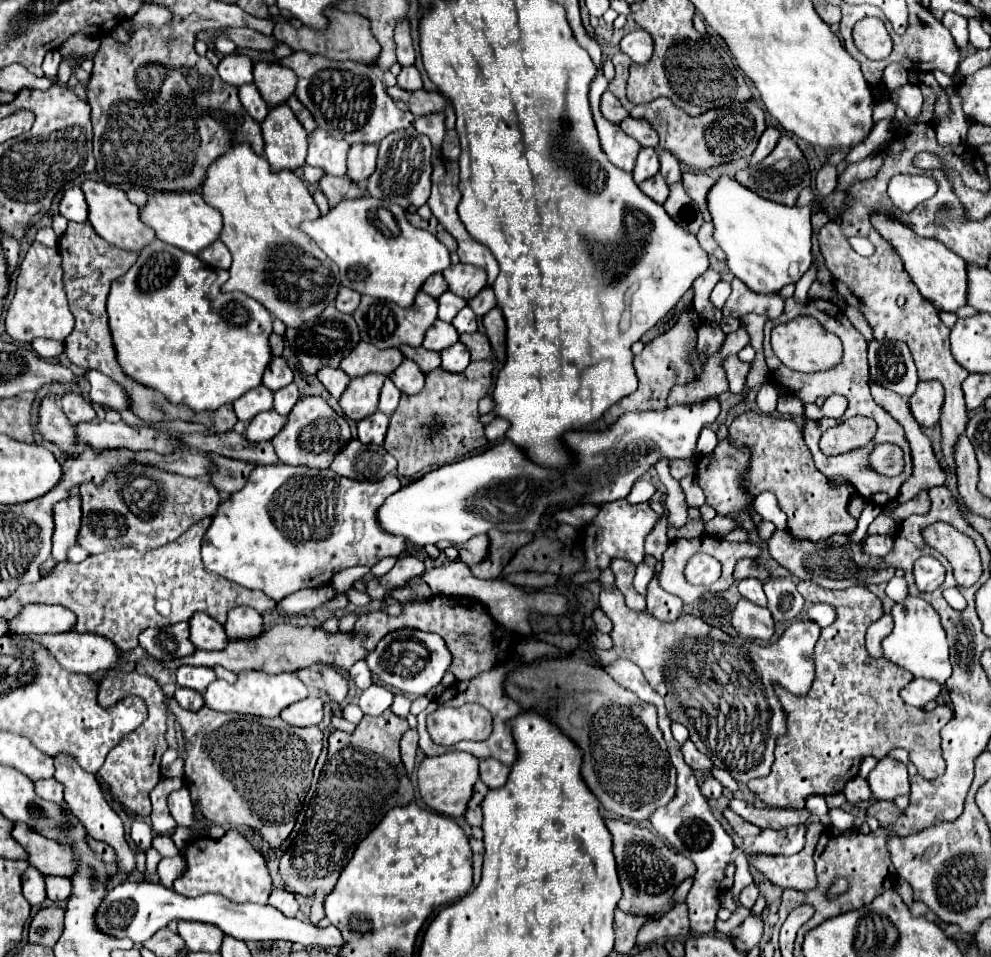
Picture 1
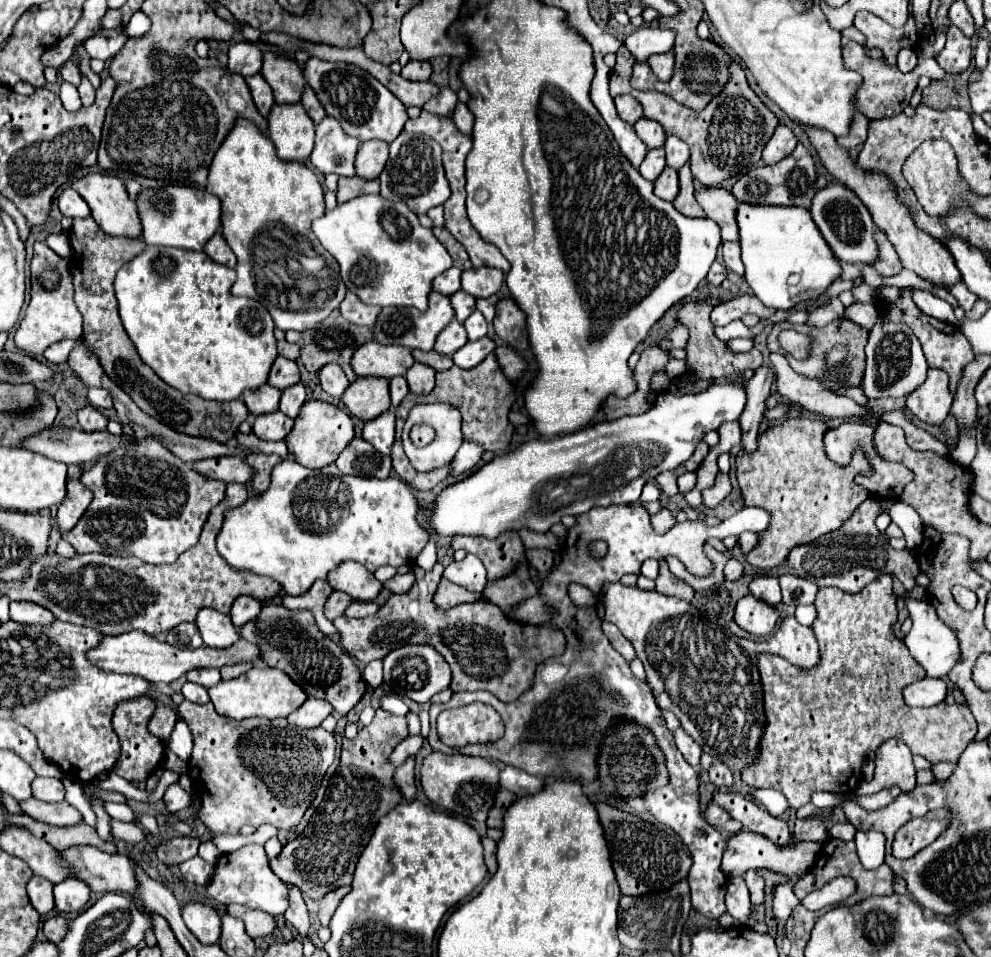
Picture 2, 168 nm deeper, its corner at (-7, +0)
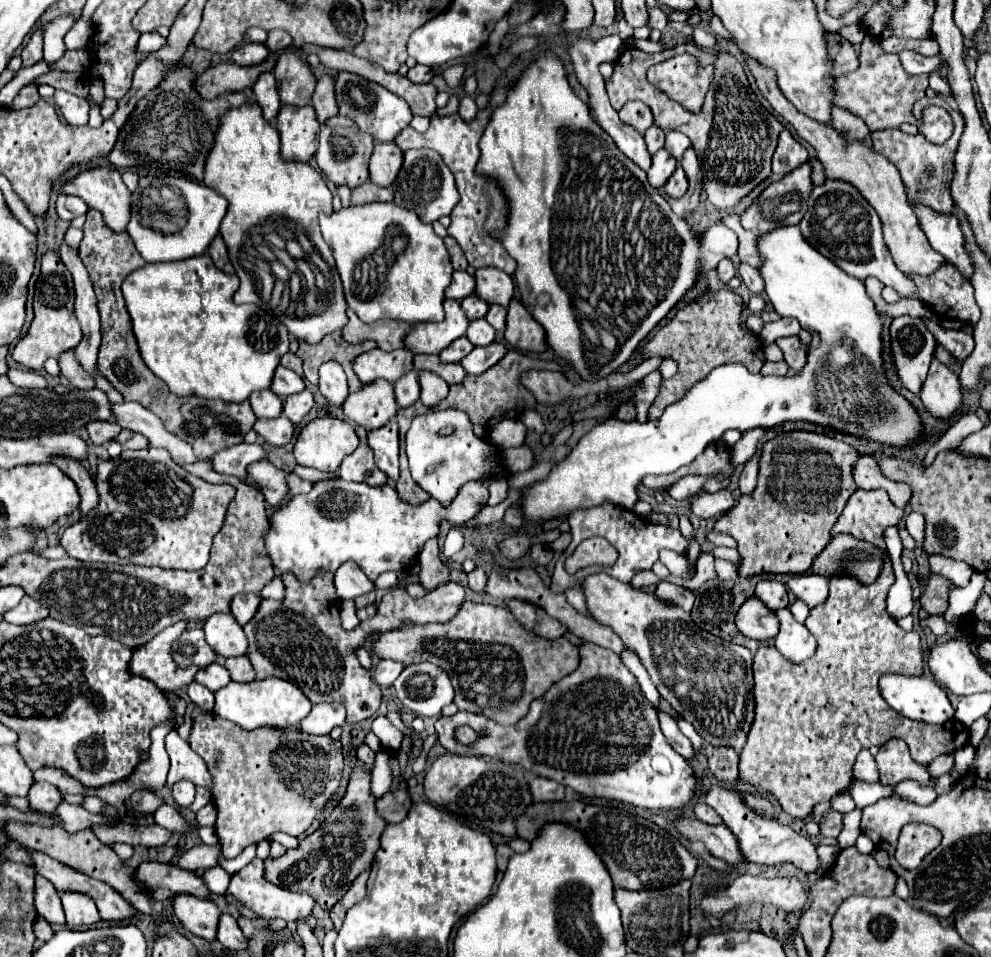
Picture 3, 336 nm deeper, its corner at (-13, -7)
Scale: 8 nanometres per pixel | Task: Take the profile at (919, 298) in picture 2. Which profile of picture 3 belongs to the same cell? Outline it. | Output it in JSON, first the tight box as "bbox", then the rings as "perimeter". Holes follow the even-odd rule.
{"bbox":[799,180,917,298],"perimeter":[[[827,180],[823,186],[815,186],[809,198],[809,210],[799,226],[803,236],[823,256],[833,260],[847,274],[859,280],[875,276],[885,286],[891,286],[893,290],[897,290],[897,294],[903,298],[909,298],[917,292],[917,284],[913,282],[913,278],[909,278],[895,266],[891,252],[883,242],[881,222],[877,212],[851,184],[841,180]]]}

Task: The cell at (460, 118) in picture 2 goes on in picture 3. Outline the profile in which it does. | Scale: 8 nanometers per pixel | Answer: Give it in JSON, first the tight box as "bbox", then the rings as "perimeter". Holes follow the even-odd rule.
{"bbox":[459,98,477,122],"perimeter":[[[461,98],[459,102],[459,116],[467,122],[471,122],[475,116],[477,116],[477,106],[475,106],[475,100],[471,98]]]}

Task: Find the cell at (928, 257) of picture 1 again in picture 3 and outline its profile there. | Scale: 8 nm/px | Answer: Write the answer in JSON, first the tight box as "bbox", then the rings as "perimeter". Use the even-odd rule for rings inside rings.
{"bbox":[747,58,945,276],"perimeter":[[[747,58],[747,64],[749,64],[749,68],[751,68],[751,72],[757,80],[759,90],[769,100],[769,104],[795,128],[795,132],[805,142],[809,142],[817,150],[817,158],[823,164],[827,178],[843,180],[843,182],[853,184],[861,192],[861,196],[877,210],[877,214],[881,218],[881,224],[883,224],[885,242],[887,242],[887,246],[893,254],[893,262],[897,264],[897,268],[905,274],[923,274],[923,276],[935,274],[941,268],[941,264],[945,262],[945,258],[939,252],[935,252],[931,248],[929,240],[925,238],[925,232],[921,230],[919,220],[917,220],[917,216],[915,216],[915,212],[913,212],[913,208],[907,200],[905,184],[901,182],[897,166],[893,166],[893,162],[889,162],[883,156],[875,154],[869,146],[865,146],[861,142],[847,144],[833,126],[815,122],[809,116],[801,114],[791,102],[785,100],[785,96],[777,88],[777,80],[775,80],[773,72],[769,72],[769,68],[761,68],[761,64],[757,64],[751,58]]]}

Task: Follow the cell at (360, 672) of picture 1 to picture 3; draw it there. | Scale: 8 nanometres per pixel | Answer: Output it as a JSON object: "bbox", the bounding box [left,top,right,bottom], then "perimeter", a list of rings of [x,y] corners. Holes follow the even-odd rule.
{"bbox":[373,660,405,688],"perimeter":[[[381,660],[375,670],[373,670],[373,680],[383,686],[383,688],[389,688],[393,684],[393,680],[401,674],[401,668],[405,668],[403,664],[397,664],[393,660]]]}

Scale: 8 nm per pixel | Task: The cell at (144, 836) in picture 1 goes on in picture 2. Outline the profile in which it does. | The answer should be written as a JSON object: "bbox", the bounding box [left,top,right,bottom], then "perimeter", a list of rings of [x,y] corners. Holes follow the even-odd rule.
{"bbox":[103,801,133,823],"perimeter":[[[105,801],[105,803],[103,803],[103,809],[107,809],[107,813],[109,813],[113,819],[133,823],[133,811],[131,811],[131,807],[125,805],[125,803],[111,803],[111,801]]]}

